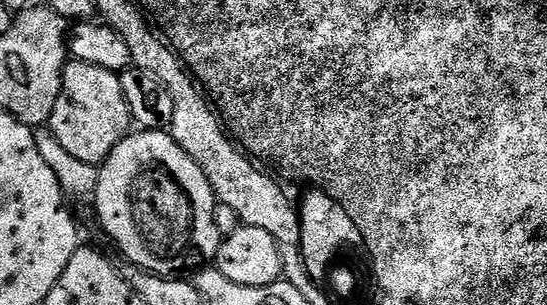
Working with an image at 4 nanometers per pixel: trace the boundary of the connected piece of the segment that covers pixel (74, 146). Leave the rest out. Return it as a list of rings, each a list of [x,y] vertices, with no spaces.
[[[78,61],[68,62],[63,68],[63,84],[49,120],[49,130],[57,137],[57,141],[61,141],[61,145],[69,153],[73,153],[73,157],[77,157],[79,161],[101,165],[107,160],[109,153],[113,153],[116,145],[132,130],[132,127],[131,110],[125,101],[119,75],[109,69],[101,69],[97,65]]]

